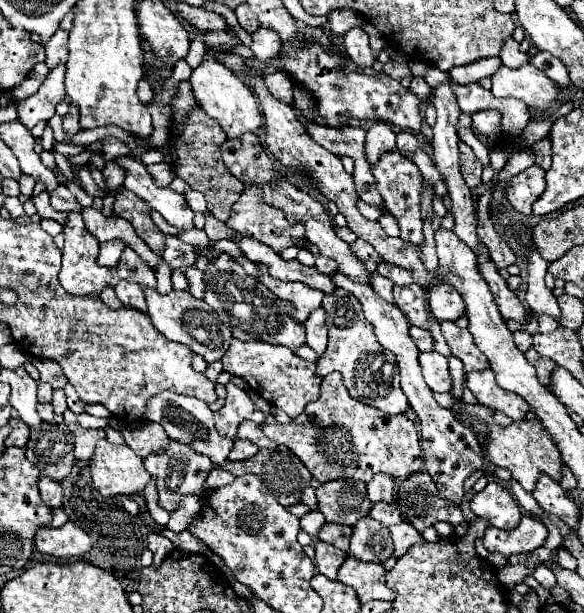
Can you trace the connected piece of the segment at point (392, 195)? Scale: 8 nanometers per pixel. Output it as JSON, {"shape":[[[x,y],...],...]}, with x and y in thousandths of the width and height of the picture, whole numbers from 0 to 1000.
{"shape":[[[666,246],[666,250],[656,250],[649,266],[639,269],[635,279],[642,285],[646,308],[656,318],[663,341],[676,351],[676,357],[680,357],[680,364],[687,370],[687,383],[683,387],[690,393],[700,393],[700,396],[711,396],[711,400],[724,400],[728,387],[724,387],[724,370],[721,370],[724,361],[721,361],[721,338],[717,338],[724,289],[721,289],[714,269],[707,263],[700,263],[697,256],[690,256],[683,246]]]}

